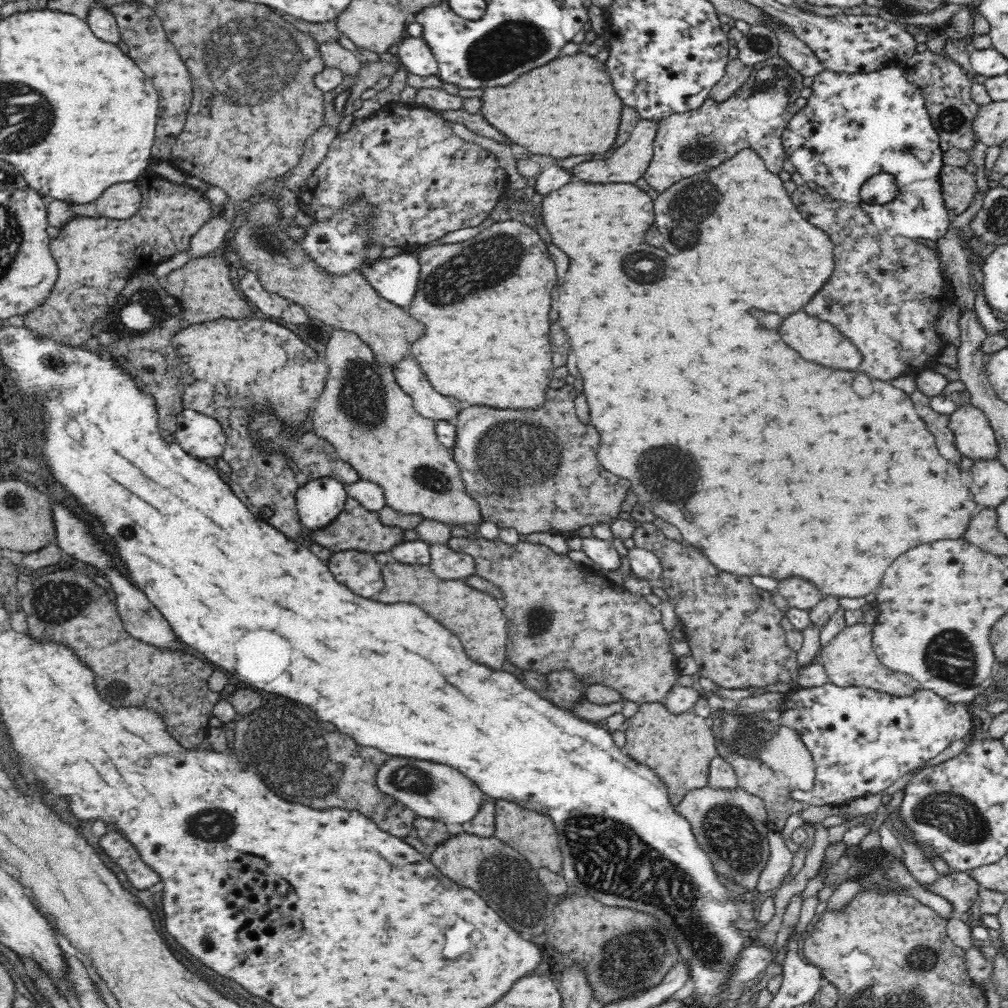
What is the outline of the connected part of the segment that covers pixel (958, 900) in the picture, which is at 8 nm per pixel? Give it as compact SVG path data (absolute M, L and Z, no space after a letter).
M952 871L947 875L939 875L933 884L924 889L947 900L952 905L955 915L959 917L970 910L976 902L978 887L978 881L974 880L967 871Z

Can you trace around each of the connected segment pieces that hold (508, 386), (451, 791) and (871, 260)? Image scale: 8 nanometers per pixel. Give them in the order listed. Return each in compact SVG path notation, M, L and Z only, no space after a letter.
M498 221L492 223L470 240L429 247L421 245L415 254L421 266L418 290L411 305L405 309L412 315L412 318L426 326L426 332L424 332L426 338L420 338L420 340L416 340L416 344L412 344L410 355L418 361L422 372L440 394L454 396L454 398L470 402L470 404L498 406L498 408L538 408L538 406L544 404L550 374L554 370L552 350L550 350L550 336L548 336L548 330L550 330L550 318L548 316L550 316L550 306L552 306L552 296L550 294L556 286L556 266L554 266L550 254L546 252L546 246L544 246L542 238L534 230L523 222Z
M392 755L379 766L376 784L380 792L399 800L418 817L439 820L444 824L464 824L474 818L485 797L472 780L454 768Z
M806 183L792 192L792 200L808 222L828 232L834 244L834 276L812 298L812 302L806 306L806 312L832 323L854 342L862 354L862 370L866 370L866 374L878 380L890 381L899 376L917 375L924 371L924 366L932 364L944 349L945 345L936 330L936 322L942 308L953 302L948 280L941 277L939 266L942 262L938 252L916 243L915 239L892 236L878 228L866 216L860 203L837 201L828 194L823 196Z

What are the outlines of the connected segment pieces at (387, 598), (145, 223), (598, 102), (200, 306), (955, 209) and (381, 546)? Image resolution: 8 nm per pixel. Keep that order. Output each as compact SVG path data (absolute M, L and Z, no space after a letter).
M392 561L380 566L384 590L376 600L384 604L394 604L404 600L424 608L430 616L440 620L448 630L456 632L462 640L470 658L480 664L488 664L494 670L500 670L506 662L506 616L502 608L489 594L478 592L468 586L464 580L441 579L429 565L406 564Z
M145 170L136 180L142 193L142 202L138 212L127 219L106 217L105 227L98 228L98 217L74 216L60 230L59 236L50 240L50 252L58 265L58 280L50 296L24 317L24 327L33 330L39 336L51 338L60 344L81 347L92 338L92 325L105 319L117 302L119 292L126 286L127 280L138 270L152 270L156 265L175 255L187 251L192 236L217 214L204 191L196 190L186 184L179 185L166 180L153 172Z
M583 48L572 56L556 58L542 68L534 68L532 72L526 72L516 82L508 86L495 86L483 89L481 97L482 116L494 126L504 132L512 144L524 146L532 154L548 154L554 158L568 158L572 154L586 154L586 152L606 152L618 134L620 124L620 112L624 107L621 99L614 92L608 69L605 63L584 53Z
M219 253L206 255L190 260L184 266L169 272L163 279L166 292L179 302L180 317L186 322L196 324L218 318L240 318L240 316L250 316L252 313L252 304L247 299L242 300L224 262L224 257Z
M944 165L939 174L945 207L951 217L962 214L977 193L975 176L968 168Z
M348 496L343 512L331 524L318 528L310 533L314 542L329 548L332 553L348 549L364 551L367 553L389 553L397 544L404 542L405 530L400 527L384 525L379 518L379 512L370 512L360 505L358 500Z

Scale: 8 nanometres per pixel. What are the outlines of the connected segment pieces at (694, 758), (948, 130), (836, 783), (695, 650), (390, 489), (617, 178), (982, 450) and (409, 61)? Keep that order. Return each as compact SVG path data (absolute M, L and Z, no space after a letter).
M662 702L642 703L634 716L626 720L624 751L636 761L652 768L670 790L670 803L676 806L686 793L706 786L709 764L717 755L714 734L707 720L693 710L672 714Z
M926 49L924 52L914 53L902 64L901 69L906 80L920 89L926 102L926 111L939 138L949 142L954 148L965 151L977 148L976 133L972 124L980 107L972 101L973 80L968 79L960 65L952 59L947 60L946 57Z
M830 682L814 688L801 688L786 693L784 704L778 706L782 712L777 725L796 730L804 745L808 747L814 765L816 778L811 791L792 791L791 797L806 806L824 804L843 806L850 800L864 798L886 790L904 774L922 766L930 758L944 752L954 740L964 739L971 728L971 714L965 705L944 700L928 689L918 689L912 696L894 696L862 686L841 687Z
M652 523L636 524L631 538L636 547L652 551L661 560L663 589L669 596L669 602L674 604L679 620L684 623L685 640L689 643L691 656L697 663L701 676L710 678L720 687L743 690L762 684L768 686L778 682L791 682L795 679L798 670L796 651L786 645L786 631L780 625L785 614L772 602L772 592L756 588L748 576L738 576L718 569L698 548L685 541L678 543L667 538Z
M335 328L327 340L324 361L329 372L324 390L313 407L313 433L330 443L338 457L350 464L361 480L378 484L384 490L384 500L389 508L450 526L474 525L482 521L478 502L466 492L452 452L437 439L435 421L414 408L412 397L396 382L393 367L375 360L373 350L357 334Z
M640 119L636 126L634 126L630 140L620 146L612 158L606 160L590 160L590 162L582 162L578 166L574 166L572 170L572 180L582 180L586 184L610 184L610 182L628 182L634 184L636 180L643 177L644 172L647 171L653 155L653 142L658 130L658 121L650 119Z
M966 405L958 408L950 415L950 429L955 436L956 449L962 457L970 458L973 461L995 460L999 454L999 445L995 432L987 419L987 416L974 405Z
M423 38L403 39L398 43L396 58L404 63L408 72L418 76L427 77L439 72L437 60Z

